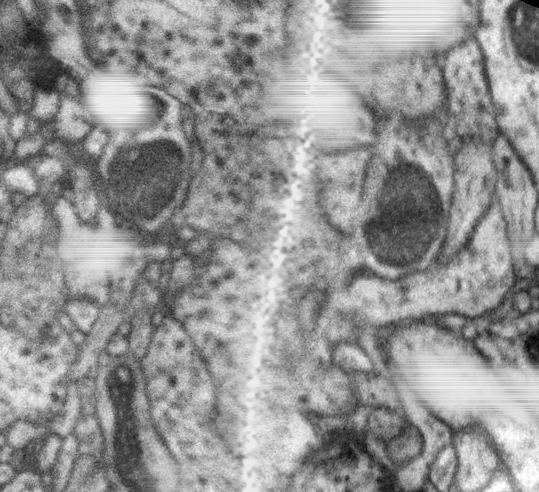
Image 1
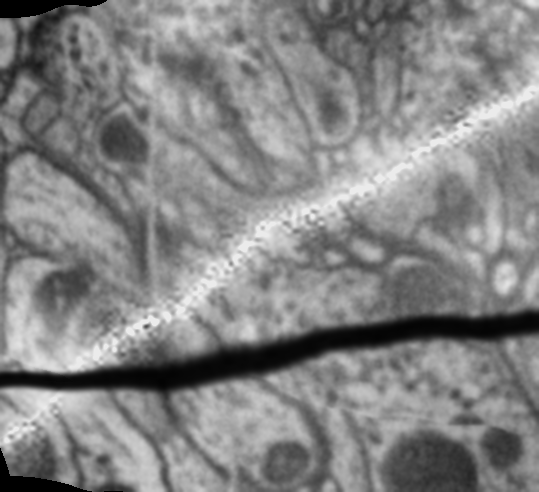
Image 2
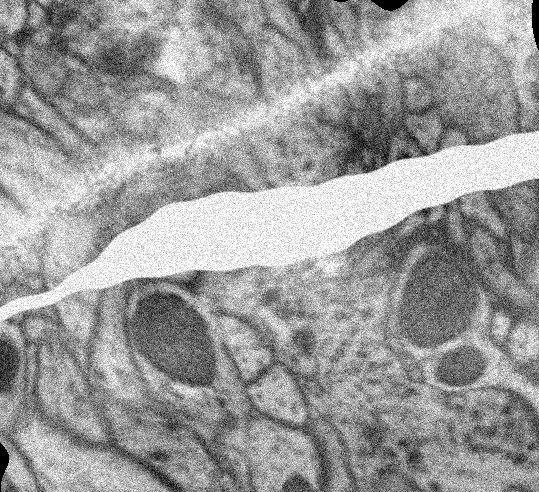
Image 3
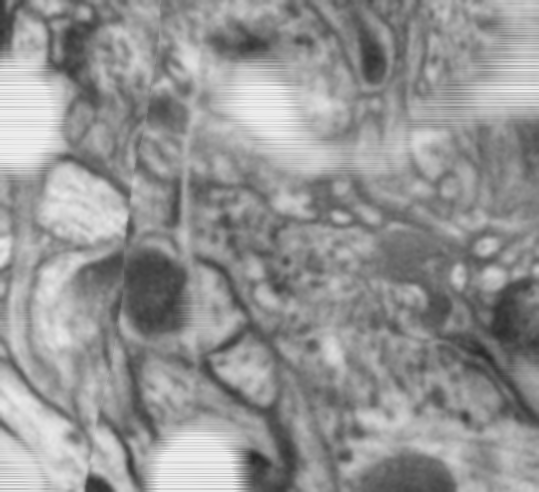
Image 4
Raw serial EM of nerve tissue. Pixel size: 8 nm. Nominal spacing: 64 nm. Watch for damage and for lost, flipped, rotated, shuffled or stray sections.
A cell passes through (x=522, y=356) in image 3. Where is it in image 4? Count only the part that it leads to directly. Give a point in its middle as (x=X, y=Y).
(x=496, y=278)

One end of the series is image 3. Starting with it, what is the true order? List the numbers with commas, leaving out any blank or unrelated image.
3, 1, 4, 2

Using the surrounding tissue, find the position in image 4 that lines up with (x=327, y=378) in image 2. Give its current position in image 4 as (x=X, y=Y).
(x=338, y=403)

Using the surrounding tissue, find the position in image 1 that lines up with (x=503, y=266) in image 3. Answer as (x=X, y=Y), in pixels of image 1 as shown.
(x=74, y=183)

